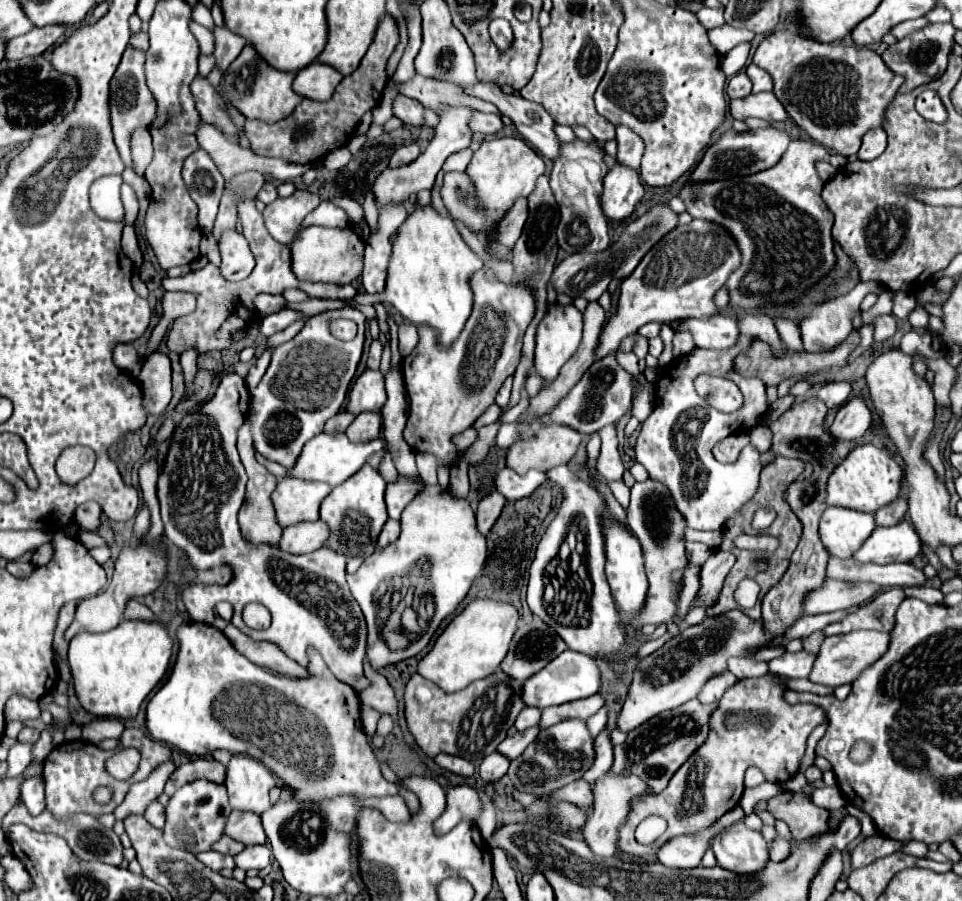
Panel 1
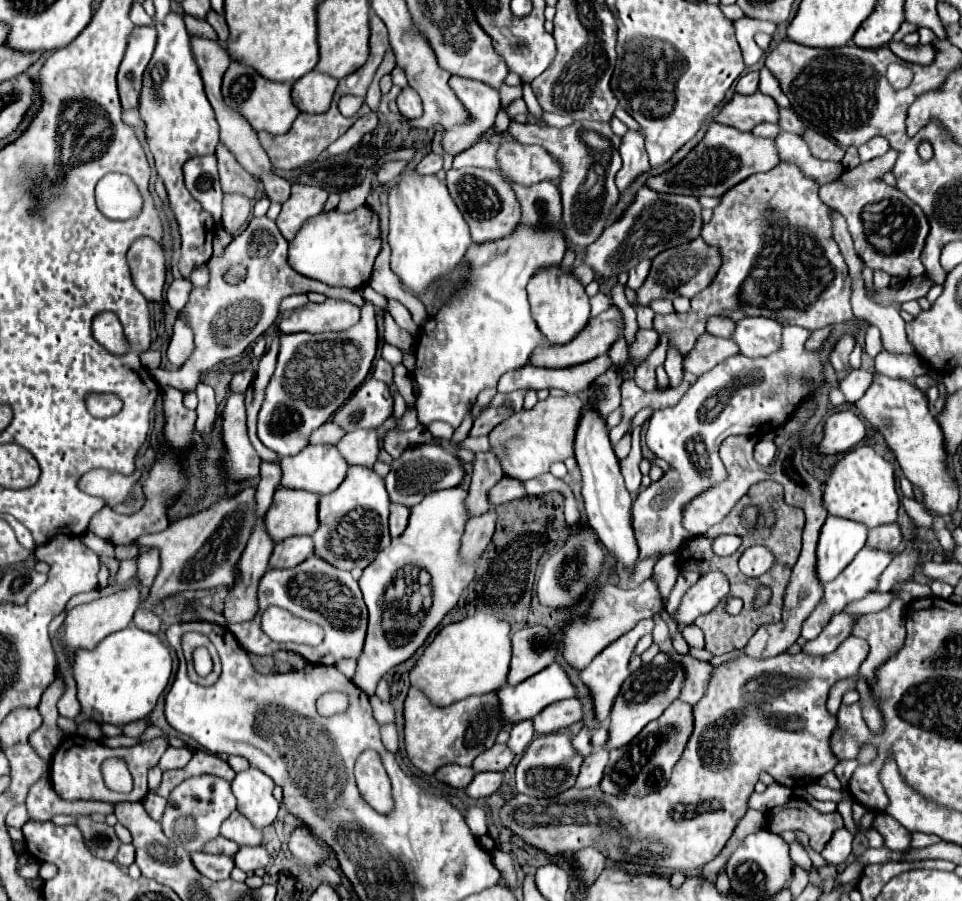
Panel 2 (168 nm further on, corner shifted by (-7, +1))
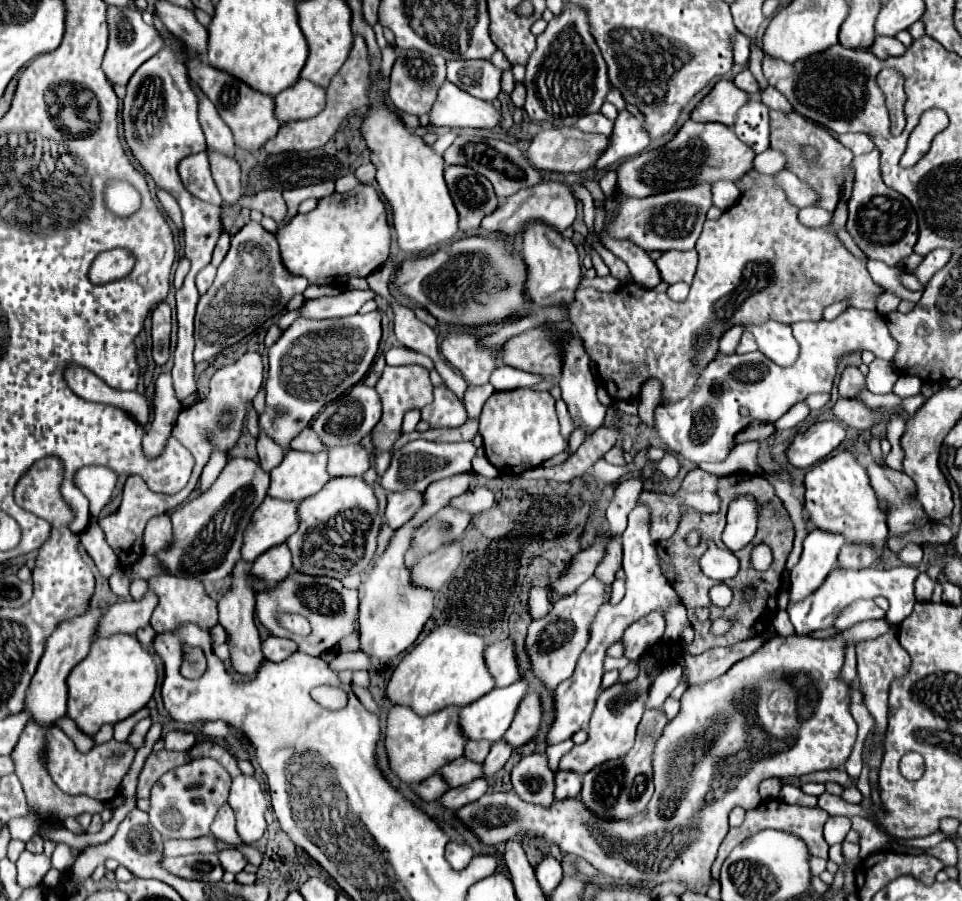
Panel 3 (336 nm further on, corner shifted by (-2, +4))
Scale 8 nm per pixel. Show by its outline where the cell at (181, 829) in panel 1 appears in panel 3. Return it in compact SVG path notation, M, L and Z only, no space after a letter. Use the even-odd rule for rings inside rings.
M199 758L171 772L163 774L151 790L151 826L165 838L199 838L209 836L209 826L217 816L217 810L227 802L231 776L227 770L211 758Z

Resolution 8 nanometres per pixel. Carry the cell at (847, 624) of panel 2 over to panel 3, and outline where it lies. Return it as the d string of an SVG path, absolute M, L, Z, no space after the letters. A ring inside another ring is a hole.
M859 600L855 604L851 604L847 610L843 610L835 622L833 622L833 628L835 630L847 630L859 622L865 622L865 620L879 620L883 618L885 612L873 602L873 600Z

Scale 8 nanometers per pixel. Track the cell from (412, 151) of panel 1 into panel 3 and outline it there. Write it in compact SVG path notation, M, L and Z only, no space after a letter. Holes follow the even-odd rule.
M371 162L361 164L361 166L355 170L355 176L357 176L363 184L371 184L371 182L375 182L375 166L373 166Z

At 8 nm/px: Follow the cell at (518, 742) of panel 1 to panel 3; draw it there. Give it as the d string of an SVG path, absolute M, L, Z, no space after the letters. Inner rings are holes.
M461 756L461 758L453 760L453 762L449 762L447 766L443 766L441 774L445 776L445 780L449 782L451 788L457 788L461 784L467 784L467 782L479 778L483 774L483 764Z

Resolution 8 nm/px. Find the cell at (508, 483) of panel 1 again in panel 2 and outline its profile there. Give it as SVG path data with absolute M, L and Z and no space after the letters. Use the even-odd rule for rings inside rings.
M502 477L500 483L496 483L490 491L488 491L488 501L490 505L500 505L518 497L524 497L524 489L520 485L520 481L512 479L512 477Z

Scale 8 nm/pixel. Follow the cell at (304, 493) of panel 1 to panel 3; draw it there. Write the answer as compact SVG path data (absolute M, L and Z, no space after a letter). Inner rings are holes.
M267 496L257 512L253 512L251 524L245 532L241 556L253 562L259 554L283 544L291 534L295 534L299 528L297 506L299 502Z

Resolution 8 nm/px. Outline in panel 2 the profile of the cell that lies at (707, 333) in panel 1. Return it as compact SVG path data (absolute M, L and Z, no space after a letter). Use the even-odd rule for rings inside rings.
M768 317L742 319L740 323L736 323L732 341L738 343L742 355L746 355L746 357L768 357L782 349L782 323L778 323L776 319L768 319Z

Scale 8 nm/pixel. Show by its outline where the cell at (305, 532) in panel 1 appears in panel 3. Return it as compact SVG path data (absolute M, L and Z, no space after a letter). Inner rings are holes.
M279 544L263 552L253 562L253 570L251 570L255 578L261 578L269 584L275 584L287 578L291 572L293 572L293 564L291 564L291 550L287 548L287 544Z

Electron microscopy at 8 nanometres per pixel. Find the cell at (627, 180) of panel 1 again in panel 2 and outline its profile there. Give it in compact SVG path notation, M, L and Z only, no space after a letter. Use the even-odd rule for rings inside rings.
M628 129L626 135L622 137L620 155L624 163L622 163L622 169L616 173L616 187L626 189L642 171L650 169L648 155L644 149L644 137L640 137L638 131Z

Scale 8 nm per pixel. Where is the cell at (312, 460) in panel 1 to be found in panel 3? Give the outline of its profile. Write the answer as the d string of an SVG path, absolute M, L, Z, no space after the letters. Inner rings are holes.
M287 450L283 462L271 470L271 486L269 496L281 498L281 500L295 500L301 502L313 494L317 494L327 484L327 452L299 452L299 450Z

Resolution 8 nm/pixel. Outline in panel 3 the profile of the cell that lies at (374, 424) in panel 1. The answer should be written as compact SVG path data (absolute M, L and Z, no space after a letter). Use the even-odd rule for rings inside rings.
M347 444L343 448L327 448L329 476L363 476L369 470L369 452L363 444Z

